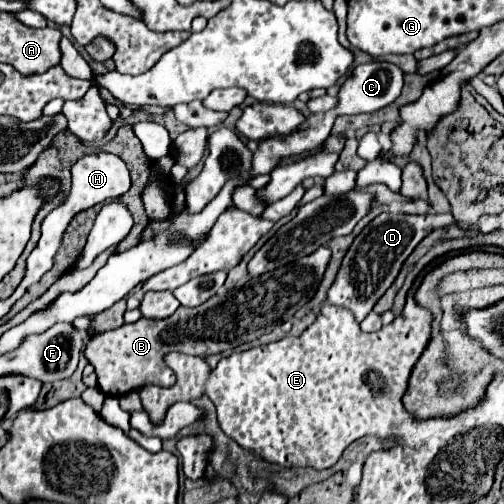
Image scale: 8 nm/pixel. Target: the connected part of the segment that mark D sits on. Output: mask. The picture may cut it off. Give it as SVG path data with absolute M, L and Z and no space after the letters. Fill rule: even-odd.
M380 214L376 216L358 236L356 240L352 242L352 246L348 248L344 260L342 260L342 266L336 274L336 280L334 284L330 286L328 294L326 294L326 300L328 304L334 304L334 306L342 306L342 308L348 308L354 316L356 316L356 322L362 322L370 310L374 308L374 304L382 298L382 294L392 286L392 282L396 280L404 260L412 254L412 250L420 244L422 238L426 238L432 230L438 230L438 228L450 228L454 226L456 220L452 218L452 214L422 214L422 216L408 216L408 214Z

